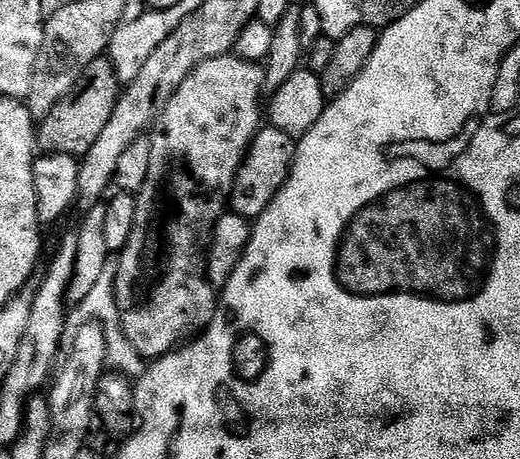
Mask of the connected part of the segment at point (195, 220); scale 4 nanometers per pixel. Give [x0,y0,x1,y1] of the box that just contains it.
[115,55,263,359]

